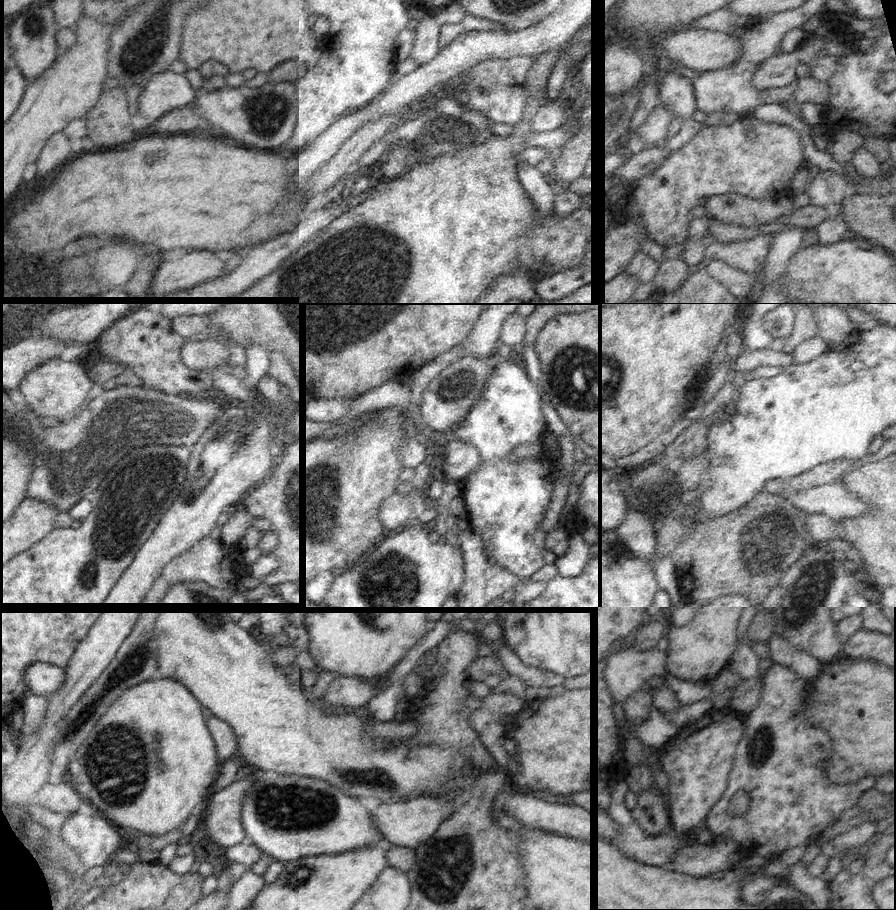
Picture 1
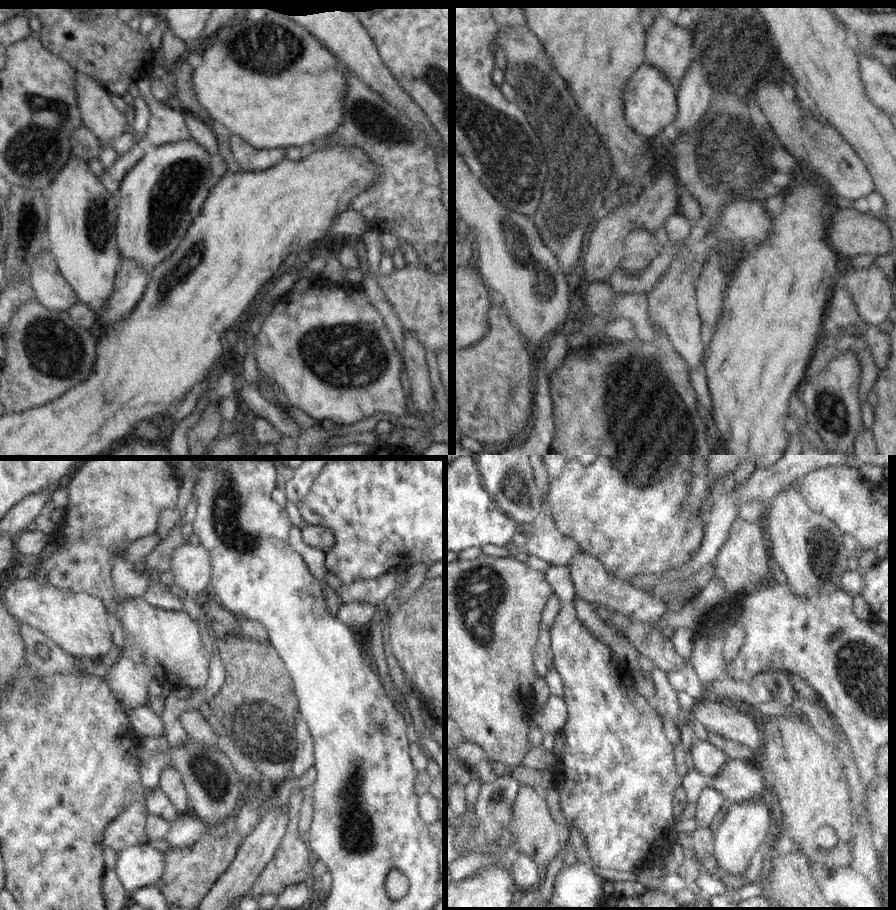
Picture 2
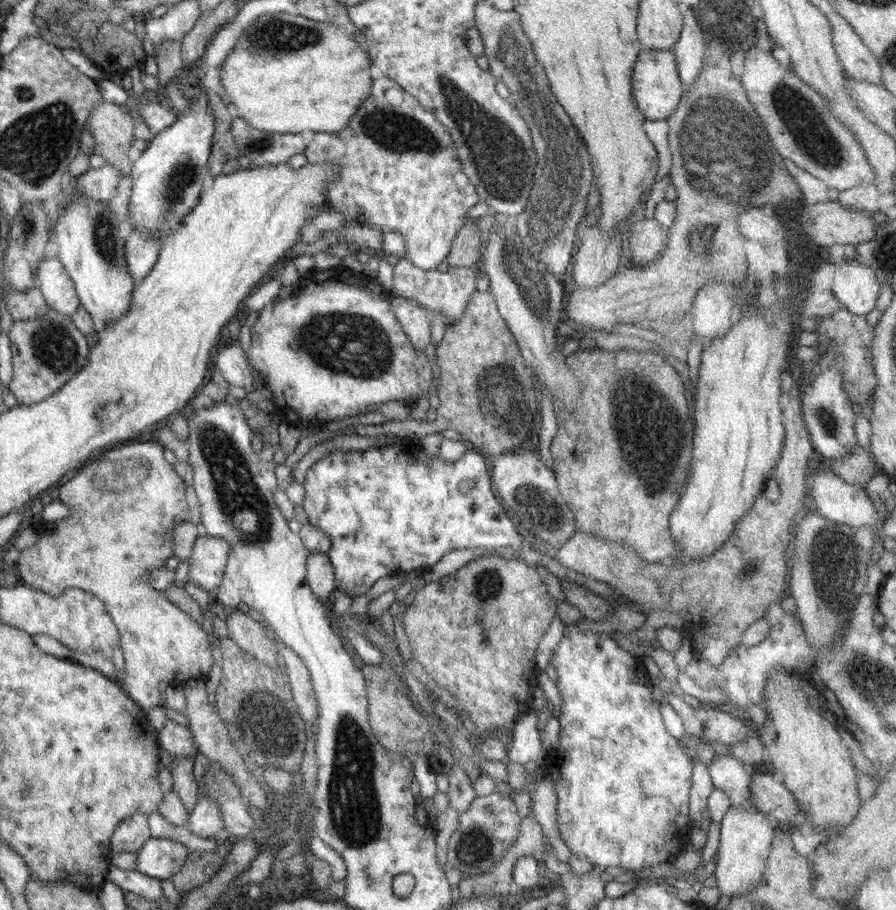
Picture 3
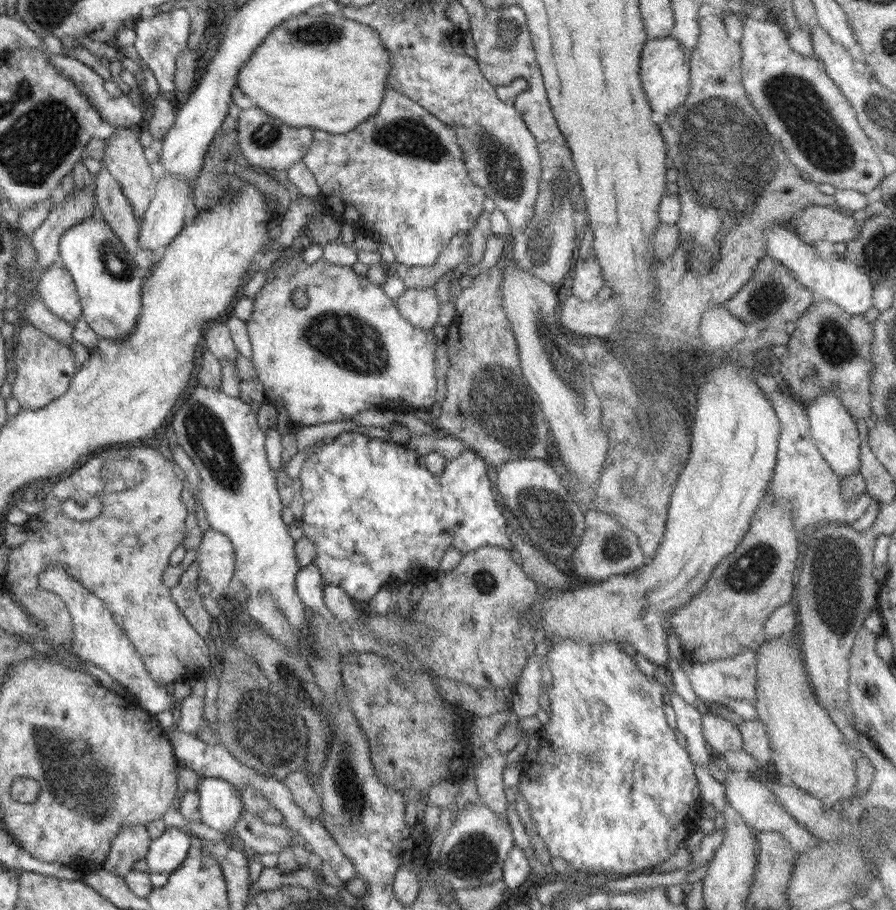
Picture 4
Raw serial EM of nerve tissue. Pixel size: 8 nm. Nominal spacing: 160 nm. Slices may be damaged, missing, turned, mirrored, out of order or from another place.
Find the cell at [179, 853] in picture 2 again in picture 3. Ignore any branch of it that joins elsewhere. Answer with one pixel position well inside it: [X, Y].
[200, 868]

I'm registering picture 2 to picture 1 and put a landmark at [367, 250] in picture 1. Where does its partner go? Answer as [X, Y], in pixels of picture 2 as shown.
[673, 453]

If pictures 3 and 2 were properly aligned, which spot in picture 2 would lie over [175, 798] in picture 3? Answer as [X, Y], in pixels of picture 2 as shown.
[168, 803]

